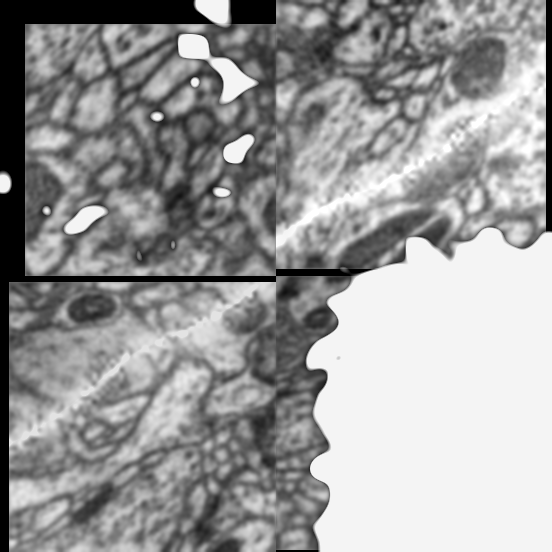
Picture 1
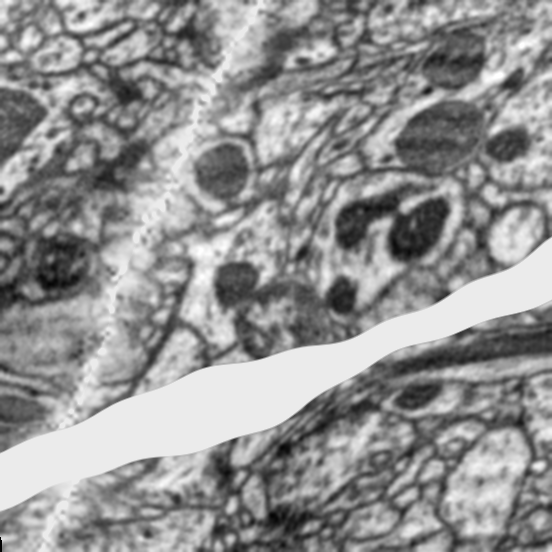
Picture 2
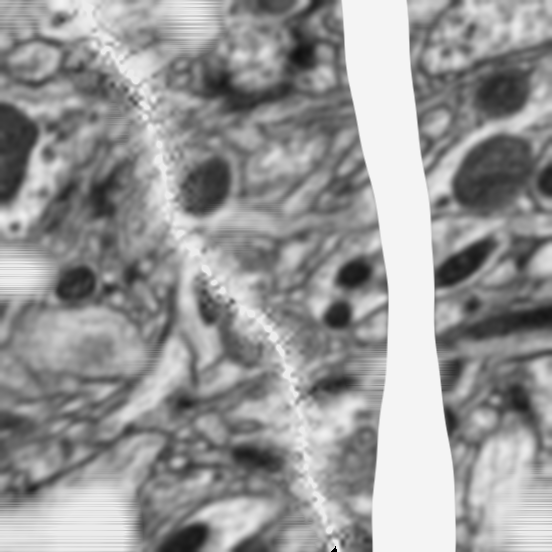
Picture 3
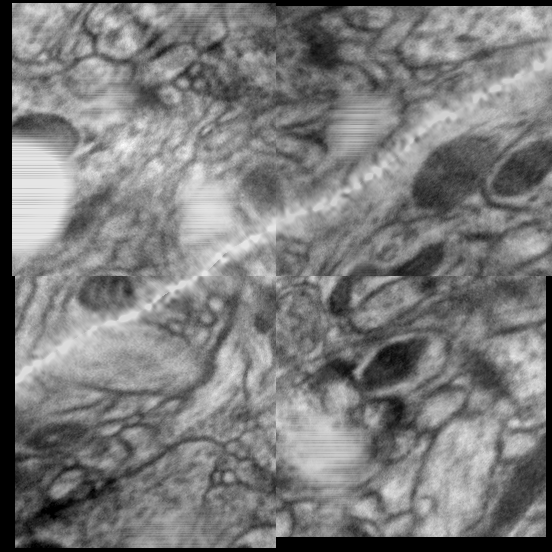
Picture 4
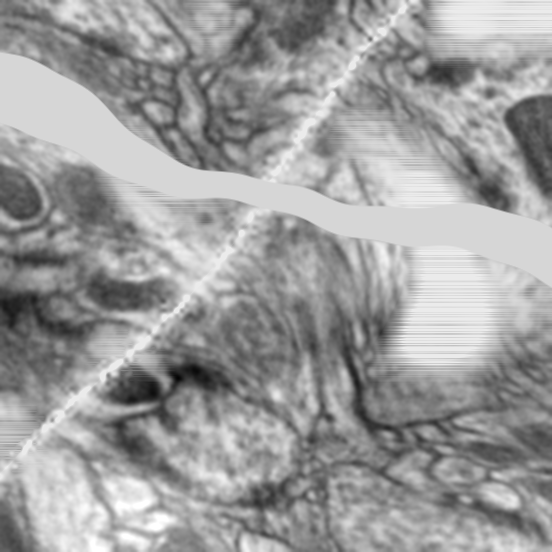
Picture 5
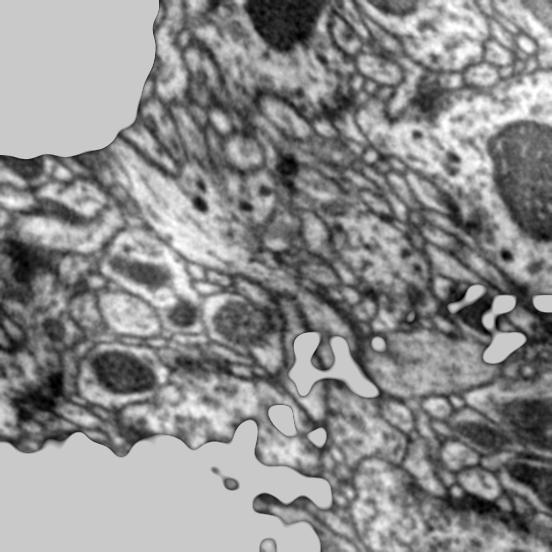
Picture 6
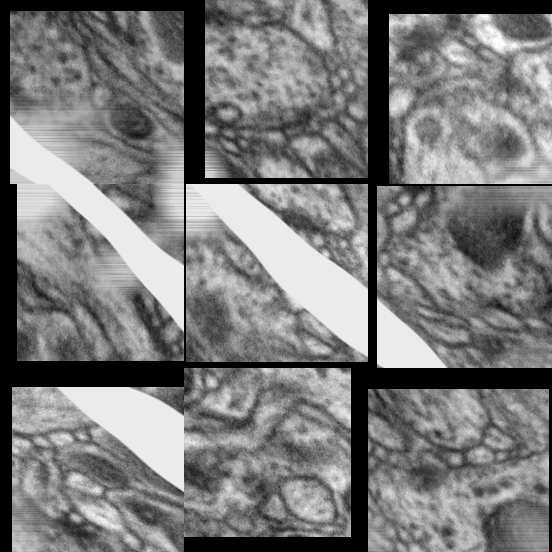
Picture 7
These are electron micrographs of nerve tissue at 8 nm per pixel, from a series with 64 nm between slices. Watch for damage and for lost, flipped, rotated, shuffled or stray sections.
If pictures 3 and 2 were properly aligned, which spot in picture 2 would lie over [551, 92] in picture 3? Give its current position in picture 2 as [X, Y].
[505, 60]

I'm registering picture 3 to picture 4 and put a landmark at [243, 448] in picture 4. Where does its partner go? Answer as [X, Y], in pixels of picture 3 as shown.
[194, 432]

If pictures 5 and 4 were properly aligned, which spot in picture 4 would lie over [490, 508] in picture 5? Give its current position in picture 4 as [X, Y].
[80, 497]

